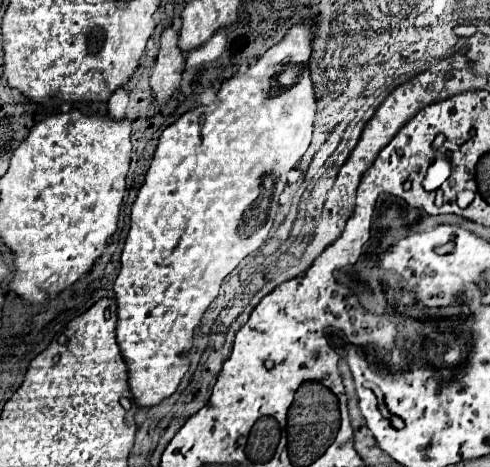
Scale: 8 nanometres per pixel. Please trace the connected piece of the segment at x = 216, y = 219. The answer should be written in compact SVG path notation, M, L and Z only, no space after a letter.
M303 23L303 25L293 25L289 29L289 33L283 37L283 41L279 45L273 45L255 65L251 65L247 69L245 75L237 73L235 77L227 79L219 93L217 93L217 101L209 107L203 107L201 111L193 111L193 113L185 113L179 121L175 121L173 125L169 125L157 145L155 157L151 161L151 167L145 175L145 181L139 189L139 195L133 203L131 209L131 229L123 247L123 255L121 255L121 271L115 279L115 303L117 303L117 345L121 351L121 357L127 363L127 375L129 375L129 389L133 393L133 401L137 407L153 407L159 405L165 397L173 395L183 379L183 375L189 369L189 359L187 353L191 349L193 343L193 333L195 327L199 325L203 313L207 311L207 307L211 305L211 301L217 297L221 281L251 253L255 253L263 241L269 235L269 229L273 227L275 221L275 213L279 207L279 195L283 193L285 185L287 185L287 173L297 165L297 161L305 155L309 143L311 143L311 133L313 133L313 119L315 119L315 109L317 109L317 99L313 93L313 83L309 77L309 55L311 55L311 41L313 41L313 33L315 27L311 23Z

